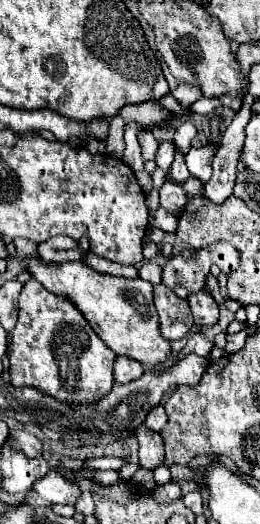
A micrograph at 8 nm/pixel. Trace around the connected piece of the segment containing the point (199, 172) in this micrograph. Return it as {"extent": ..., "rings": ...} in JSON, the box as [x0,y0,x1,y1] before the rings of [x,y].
{"extent":[185,143,215,183],"rings":[[[209,143],[205,147],[199,149],[189,149],[189,153],[185,155],[185,165],[189,169],[189,173],[199,179],[201,183],[207,183],[211,177],[211,159],[215,155],[215,145]]]}

